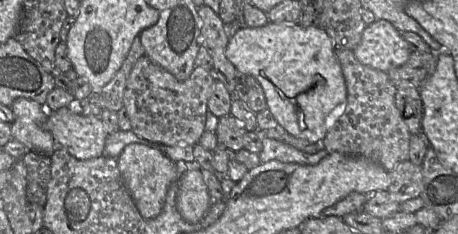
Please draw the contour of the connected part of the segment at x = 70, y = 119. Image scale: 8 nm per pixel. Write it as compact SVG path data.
M73 107L48 112L44 127L60 148L79 160L103 155L108 134L99 117L82 115Z

